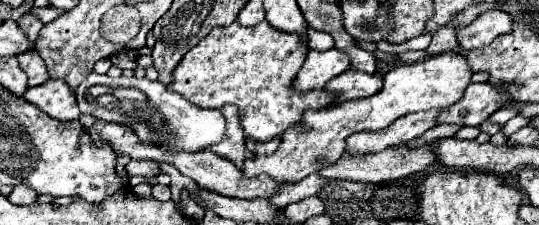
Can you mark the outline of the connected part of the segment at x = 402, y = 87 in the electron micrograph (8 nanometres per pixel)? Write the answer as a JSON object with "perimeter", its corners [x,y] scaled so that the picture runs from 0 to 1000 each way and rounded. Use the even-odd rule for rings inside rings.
{"perimeter":[[[816,236],[764,289],[742,289],[712,333],[712,387],[690,431],[564,493],[560,556],[542,556],[534,582],[527,582],[519,653],[505,689],[456,707],[449,760],[456,787],[479,787],[494,769],[519,813],[549,813],[575,769],[623,724],[635,698],[642,609],[649,609],[653,591],[705,582],[746,511],[794,484],[824,484],[827,467],[846,458],[857,431],[861,396],[872,378],[872,333],[876,316],[868,307],[865,253],[839,236]]]}

